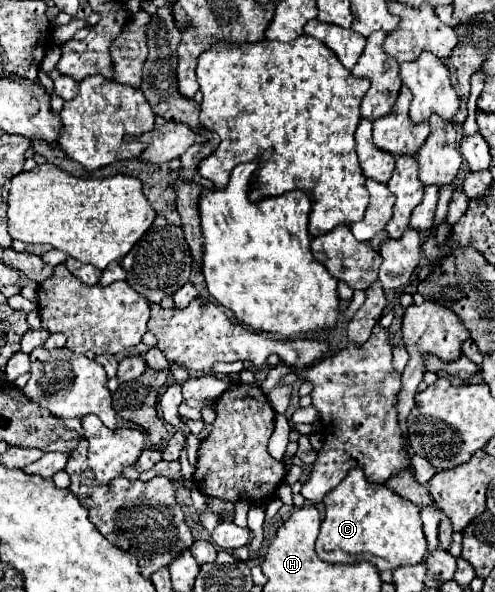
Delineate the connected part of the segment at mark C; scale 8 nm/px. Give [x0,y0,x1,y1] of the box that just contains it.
[316,468,426,570]

